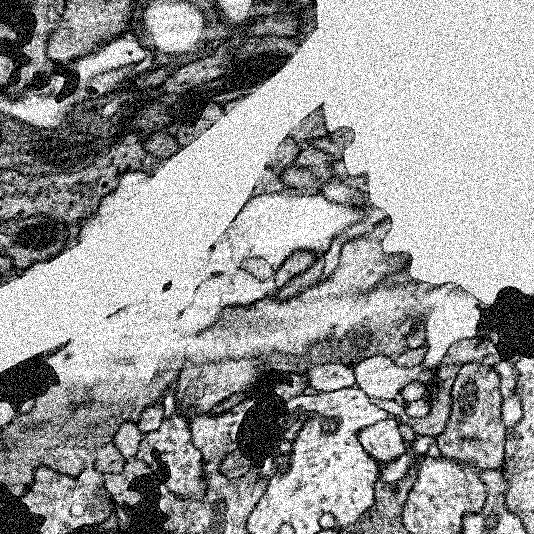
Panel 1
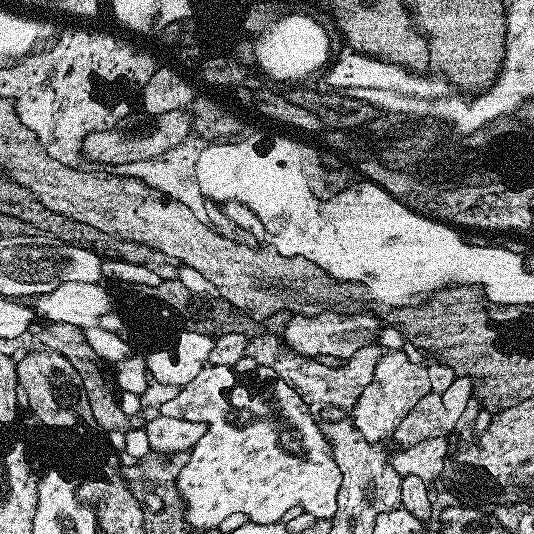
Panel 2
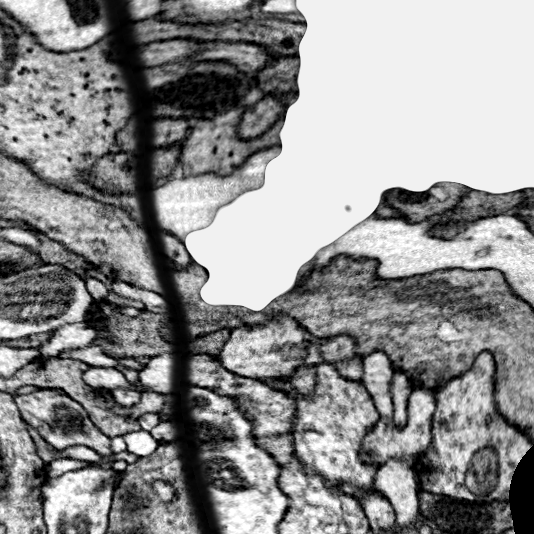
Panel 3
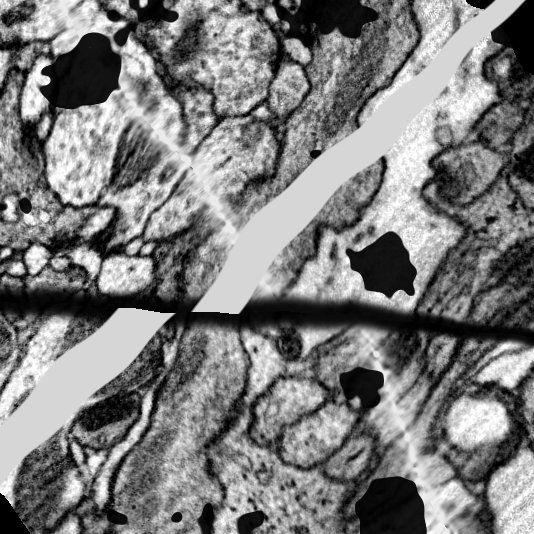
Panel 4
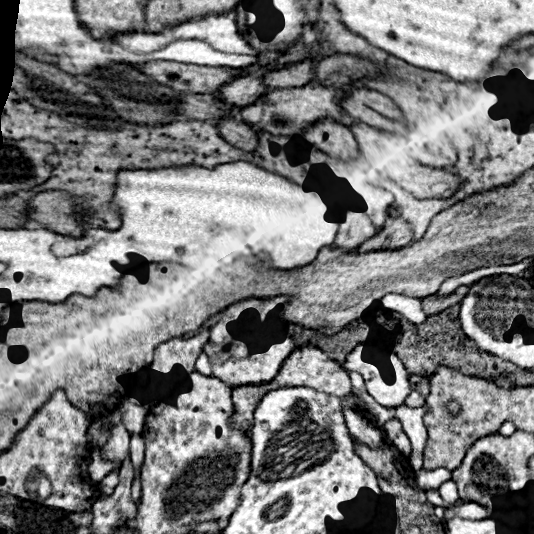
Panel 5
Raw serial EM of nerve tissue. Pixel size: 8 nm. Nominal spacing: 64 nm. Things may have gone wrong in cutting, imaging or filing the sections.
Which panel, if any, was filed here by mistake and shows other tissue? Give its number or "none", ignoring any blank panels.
none

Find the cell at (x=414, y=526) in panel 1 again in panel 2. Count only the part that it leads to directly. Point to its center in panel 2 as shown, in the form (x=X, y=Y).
(x=117, y=514)

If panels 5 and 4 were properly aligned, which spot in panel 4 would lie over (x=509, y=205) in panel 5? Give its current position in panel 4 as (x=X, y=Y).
(x=212, y=445)

